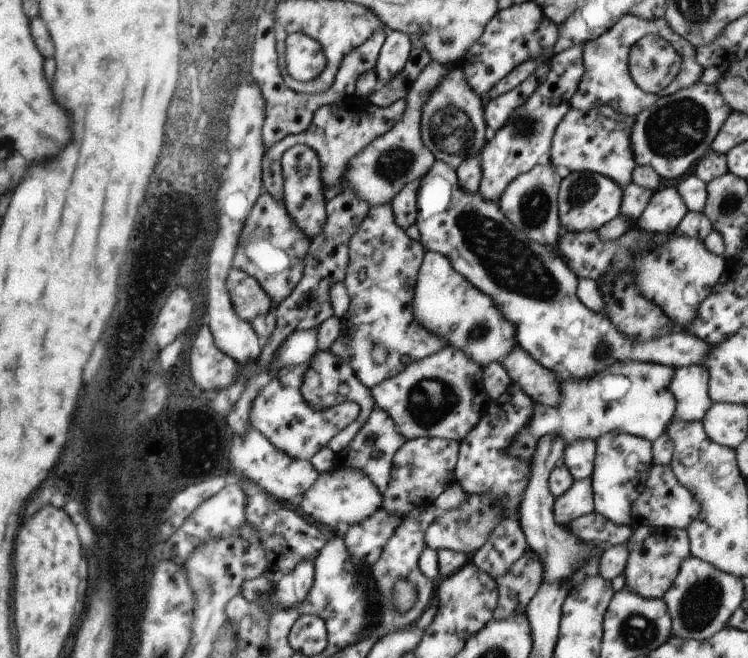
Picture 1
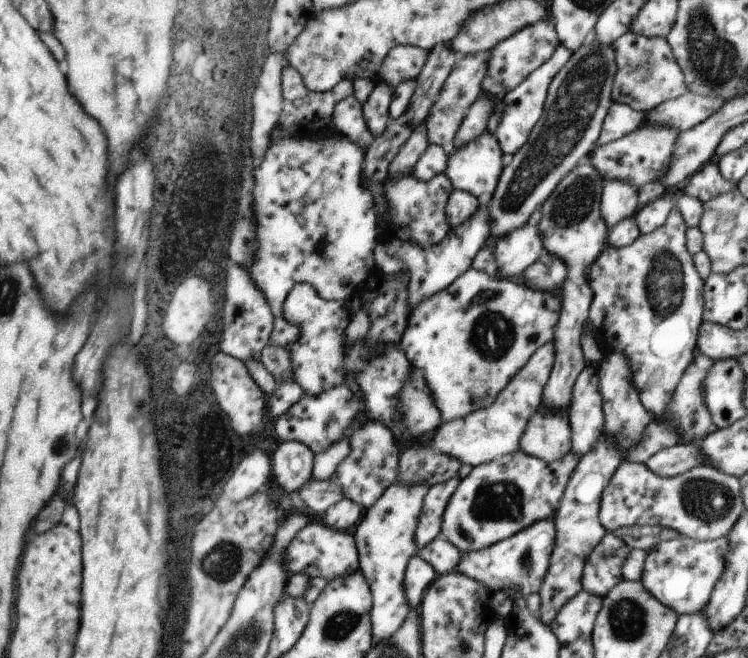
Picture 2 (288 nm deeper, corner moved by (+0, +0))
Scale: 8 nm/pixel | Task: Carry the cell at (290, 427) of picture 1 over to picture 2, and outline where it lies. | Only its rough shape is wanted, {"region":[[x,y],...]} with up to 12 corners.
{"region":[[301,442],[271,450],[271,472],[283,494],[311,480],[313,450]]}

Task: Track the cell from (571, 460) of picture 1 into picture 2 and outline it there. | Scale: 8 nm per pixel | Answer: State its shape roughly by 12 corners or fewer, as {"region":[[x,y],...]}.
{"region":[[599,372],[579,374],[569,406],[571,452],[583,456],[603,434]]}

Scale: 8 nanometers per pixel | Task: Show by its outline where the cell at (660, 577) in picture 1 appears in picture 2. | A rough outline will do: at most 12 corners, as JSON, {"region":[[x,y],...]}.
{"region":[[677,536],[647,552],[641,582],[679,616],[709,604],[729,538]]}

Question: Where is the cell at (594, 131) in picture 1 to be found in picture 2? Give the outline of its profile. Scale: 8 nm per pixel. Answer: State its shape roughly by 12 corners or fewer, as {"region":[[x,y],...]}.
{"region":[[605,182],[601,216],[607,230],[637,212],[637,188]]}

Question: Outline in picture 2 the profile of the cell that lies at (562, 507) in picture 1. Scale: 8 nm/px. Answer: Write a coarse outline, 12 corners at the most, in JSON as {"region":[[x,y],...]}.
{"region":[[555,514],[485,550],[457,574],[511,602],[539,592]]}

